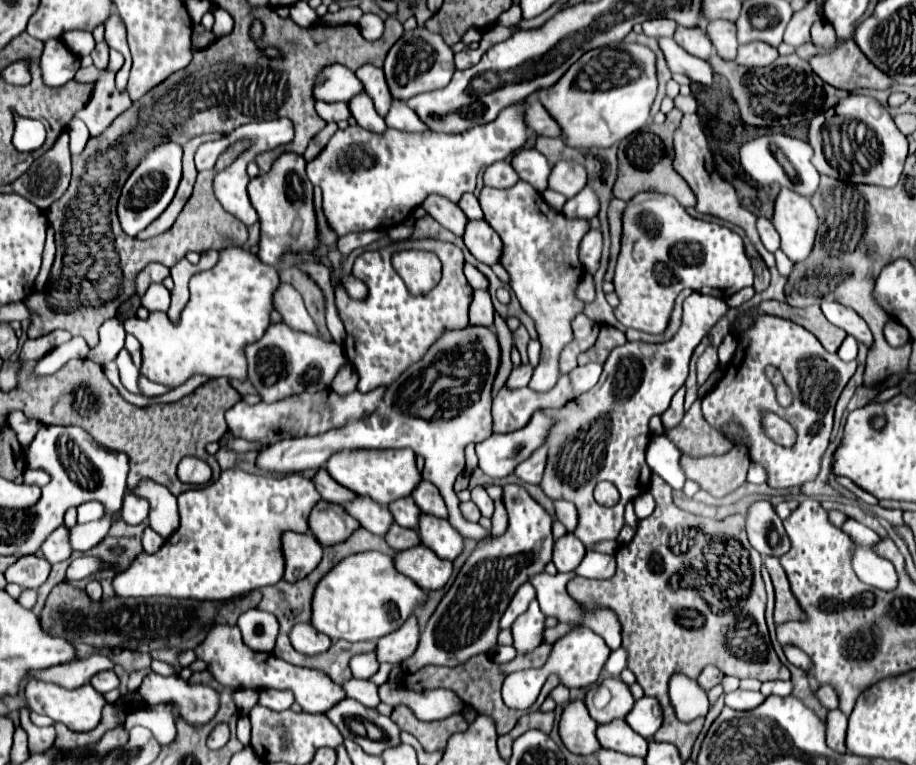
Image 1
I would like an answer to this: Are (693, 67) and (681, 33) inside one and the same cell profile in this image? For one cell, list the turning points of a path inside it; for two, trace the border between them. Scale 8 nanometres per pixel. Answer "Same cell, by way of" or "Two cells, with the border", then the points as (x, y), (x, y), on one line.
Two cells, with the border (673, 38), (678, 43), (678, 46), (681, 46), (688, 54), (709, 61)

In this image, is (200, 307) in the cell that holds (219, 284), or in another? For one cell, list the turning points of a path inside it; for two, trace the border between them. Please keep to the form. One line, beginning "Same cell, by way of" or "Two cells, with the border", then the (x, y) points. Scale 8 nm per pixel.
Same cell, by way of (213, 296)

